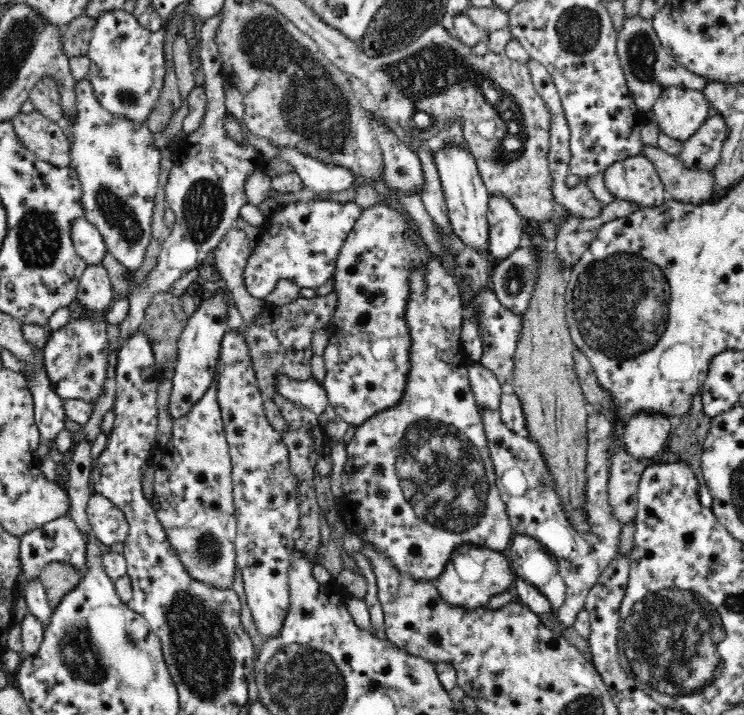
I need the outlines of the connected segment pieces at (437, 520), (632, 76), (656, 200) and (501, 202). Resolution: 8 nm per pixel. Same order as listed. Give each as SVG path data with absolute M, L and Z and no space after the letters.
M439 259L428 262L428 266L422 271L418 269L411 275L412 293L410 294L410 302L408 302L408 327L412 334L412 370L410 370L410 378L408 378L408 386L406 394L402 398L402 404L385 411L370 421L356 427L354 436L350 439L346 446L347 461L344 470L341 473L342 492L339 506L344 514L345 523L349 526L354 534L358 535L361 542L368 542L389 562L393 568L402 576L408 575L416 581L436 581L440 574L444 573L452 554L464 544L471 544L476 548L484 548L491 552L503 553L512 540L512 525L507 513L506 503L499 495L499 489L496 487L496 473L493 467L491 454L489 453L488 437L483 423L483 411L477 403L474 391L470 386L468 370L470 366L477 364L472 360L460 339L460 331L464 321L462 316L463 301L458 291L458 284L454 278L444 271Z
M638 14L624 17L621 27L617 30L615 45L626 82L639 109L645 111L653 109L656 101L660 98L660 94L672 86L700 91L708 82L705 78L696 76L692 71L672 59L656 34L653 21L646 20Z
M643 155L625 158L611 165L604 172L604 183L609 192L617 199L628 202L638 202L645 206L658 206L666 199L665 186L661 182L652 162Z
M496 194L489 198L487 256L493 265L506 260L520 248L524 232L522 219L504 197Z

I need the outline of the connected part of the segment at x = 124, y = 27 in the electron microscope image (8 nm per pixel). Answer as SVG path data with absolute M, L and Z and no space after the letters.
M121 8L102 14L95 25L86 54L91 62L87 79L94 96L114 118L125 118L133 126L144 126L162 94L167 69L163 52L166 31L161 28L152 32L140 26L133 13Z

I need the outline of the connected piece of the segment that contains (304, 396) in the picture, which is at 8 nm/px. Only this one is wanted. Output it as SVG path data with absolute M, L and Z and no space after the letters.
M276 370L273 374L273 387L286 400L305 406L318 416L328 408L326 389L316 378L292 379L290 373Z

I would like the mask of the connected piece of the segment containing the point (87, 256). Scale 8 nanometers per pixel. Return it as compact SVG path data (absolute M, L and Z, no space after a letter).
M86 219L76 220L72 222L70 236L74 241L76 252L88 265L102 264L102 260L108 254L108 247L98 227Z

